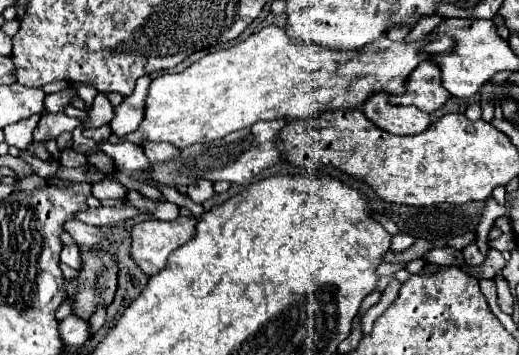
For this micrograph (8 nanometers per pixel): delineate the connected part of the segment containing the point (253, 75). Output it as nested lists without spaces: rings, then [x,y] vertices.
[[[266,26],[250,38],[234,44],[232,48],[204,56],[202,60],[190,64],[184,72],[156,76],[146,98],[144,122],[138,126],[136,132],[128,134],[126,140],[134,144],[142,144],[144,140],[170,142],[176,148],[186,148],[198,142],[220,140],[226,134],[252,126],[258,120],[306,120],[338,108],[358,108],[374,92],[384,90],[388,94],[402,94],[402,90],[406,88],[406,78],[412,74],[412,70],[420,62],[428,60],[428,52],[424,52],[424,46],[432,40],[434,36],[426,34],[422,40],[416,42],[392,42],[388,34],[382,34],[378,40],[358,50],[326,50],[314,44],[290,42],[290,36],[282,26]]]

